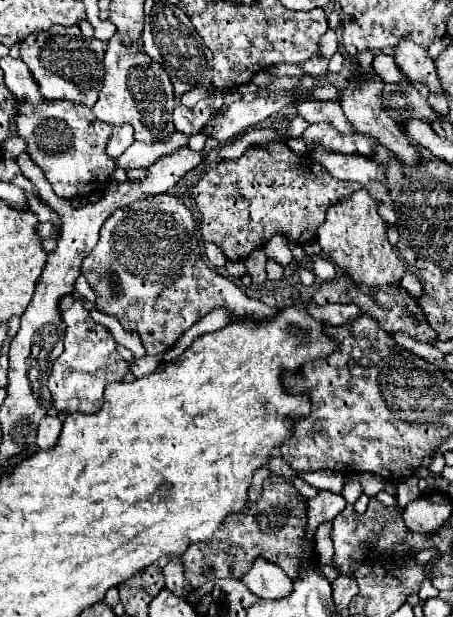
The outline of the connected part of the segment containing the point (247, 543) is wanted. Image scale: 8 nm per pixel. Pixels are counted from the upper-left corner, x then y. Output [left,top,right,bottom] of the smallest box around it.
[181,475,305,587]

